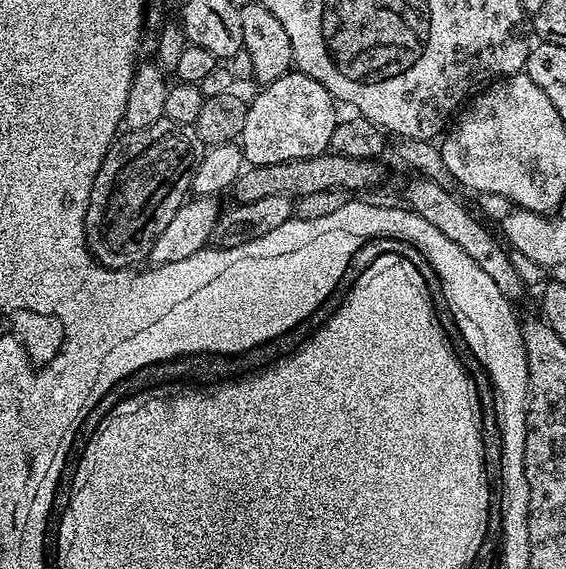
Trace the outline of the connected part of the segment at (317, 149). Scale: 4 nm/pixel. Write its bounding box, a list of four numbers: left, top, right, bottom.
[240,71,340,165]

